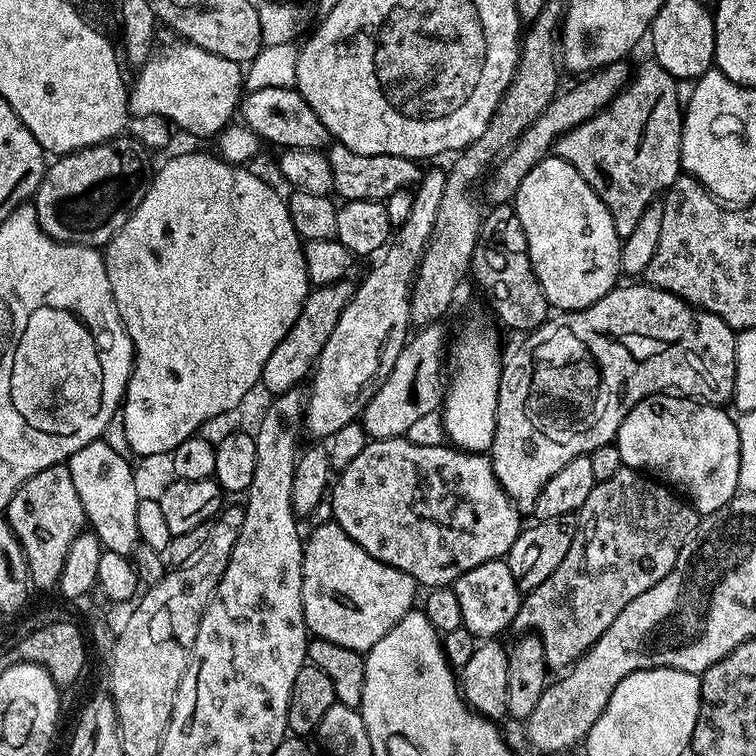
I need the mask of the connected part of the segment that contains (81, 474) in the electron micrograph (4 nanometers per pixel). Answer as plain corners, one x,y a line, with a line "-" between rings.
101,438
82,446
82,450
78,450
73,454
66,463
70,470
70,478
74,482
74,490
78,490
78,498
84,507
84,519
90,525
91,531
96,533
101,545
107,551
131,557
134,546
138,542
136,511
138,510
140,498
137,491
134,490
133,465
128,464
127,458
129,459
125,453
111,449
107,442

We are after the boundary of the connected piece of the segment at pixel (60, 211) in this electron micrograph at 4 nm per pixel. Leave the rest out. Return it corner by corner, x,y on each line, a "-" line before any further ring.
131,134
69,152
47,165
34,197
36,220
47,236
63,244
103,249
126,226
154,175
150,149

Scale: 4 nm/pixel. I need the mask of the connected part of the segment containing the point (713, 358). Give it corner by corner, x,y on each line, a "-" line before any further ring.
628,282
625,288
623,286
613,288
589,308
581,308
579,312
553,315
541,328
535,328
521,339
524,341
517,346
516,353
509,360
507,357
503,361
500,370
496,429
492,439
490,459
502,490
506,490
506,494
521,514
531,513
538,502
538,494
542,494
542,486
546,486
546,482
554,478
554,474
558,474
562,466
566,466
566,462
579,456
586,456
589,452
598,450
598,446
613,443
624,416
630,414
630,410
634,410
634,406
638,406
638,402
642,402
648,396
672,393
691,396
692,399
702,400
706,404
727,405
727,400
729,403
736,395
736,338
737,333
726,322
722,322
718,314
693,308
682,298
661,288
654,288
647,282

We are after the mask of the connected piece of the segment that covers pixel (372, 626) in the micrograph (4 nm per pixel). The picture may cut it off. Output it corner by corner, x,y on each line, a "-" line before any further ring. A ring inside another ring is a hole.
334,522
328,524
320,524
312,532
312,537
307,537
304,545
304,581
302,582
302,602
304,603
304,621
308,627
309,633
315,639
325,640
326,642
338,642
338,646
346,646
350,650
361,654
367,654
376,642
383,635
390,634
390,630
394,630
394,626
401,620
407,612
413,611
416,600
416,591
418,585
416,579
410,574
406,574
397,568
391,568
388,564
378,562
370,554
366,554
366,550
362,550
362,546
358,546
358,542
354,542
346,534
346,530
342,530

